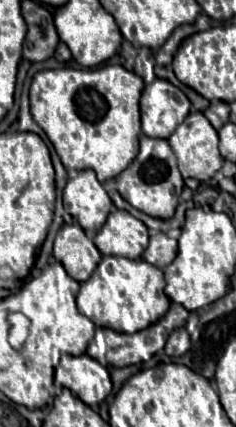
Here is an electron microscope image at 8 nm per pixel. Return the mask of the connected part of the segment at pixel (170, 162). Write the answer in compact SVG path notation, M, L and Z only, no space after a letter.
M141 135L141 149L135 161L125 169L117 179L117 191L125 201L129 201L135 209L157 217L157 219L171 219L175 215L179 195L183 191L185 183L177 169L177 157L171 151L169 143L165 139L151 139L147 135Z

